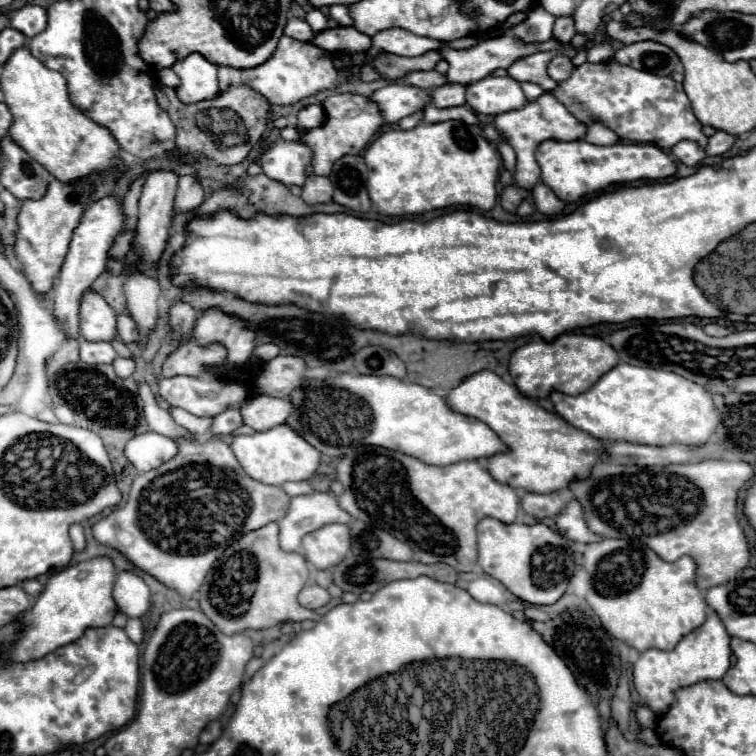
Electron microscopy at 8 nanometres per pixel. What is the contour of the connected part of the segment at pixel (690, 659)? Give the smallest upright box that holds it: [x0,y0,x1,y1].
[633,611,731,715]

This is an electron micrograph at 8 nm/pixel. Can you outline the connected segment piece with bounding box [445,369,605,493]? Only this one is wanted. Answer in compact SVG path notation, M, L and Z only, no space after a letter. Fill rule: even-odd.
M489 369L469 375L445 397L455 413L463 413L487 423L493 433L509 447L507 453L497 453L485 459L485 469L499 481L515 489L533 493L551 493L565 489L573 479L585 479L591 467L605 459L601 441L575 429L555 413L541 409L533 399L523 397L515 385Z

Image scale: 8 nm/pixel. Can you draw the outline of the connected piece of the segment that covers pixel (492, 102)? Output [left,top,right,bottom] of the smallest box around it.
[467,75,527,115]

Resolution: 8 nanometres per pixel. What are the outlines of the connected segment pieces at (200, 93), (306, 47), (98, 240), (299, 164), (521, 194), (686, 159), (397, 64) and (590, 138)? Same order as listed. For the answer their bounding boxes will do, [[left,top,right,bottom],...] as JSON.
[[173,53,219,103],[239,35,339,105],[51,195,125,337],[261,139,311,185],[501,183,529,213],[671,141,707,167],[377,51,443,81],[583,123,619,145]]

